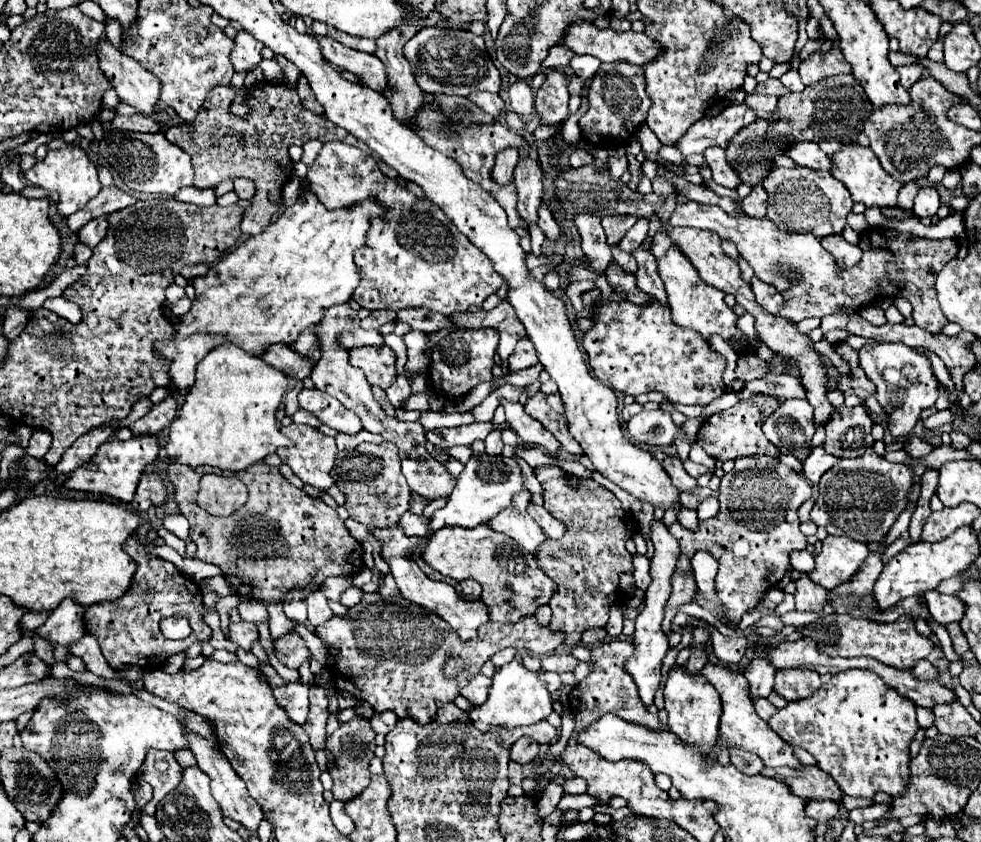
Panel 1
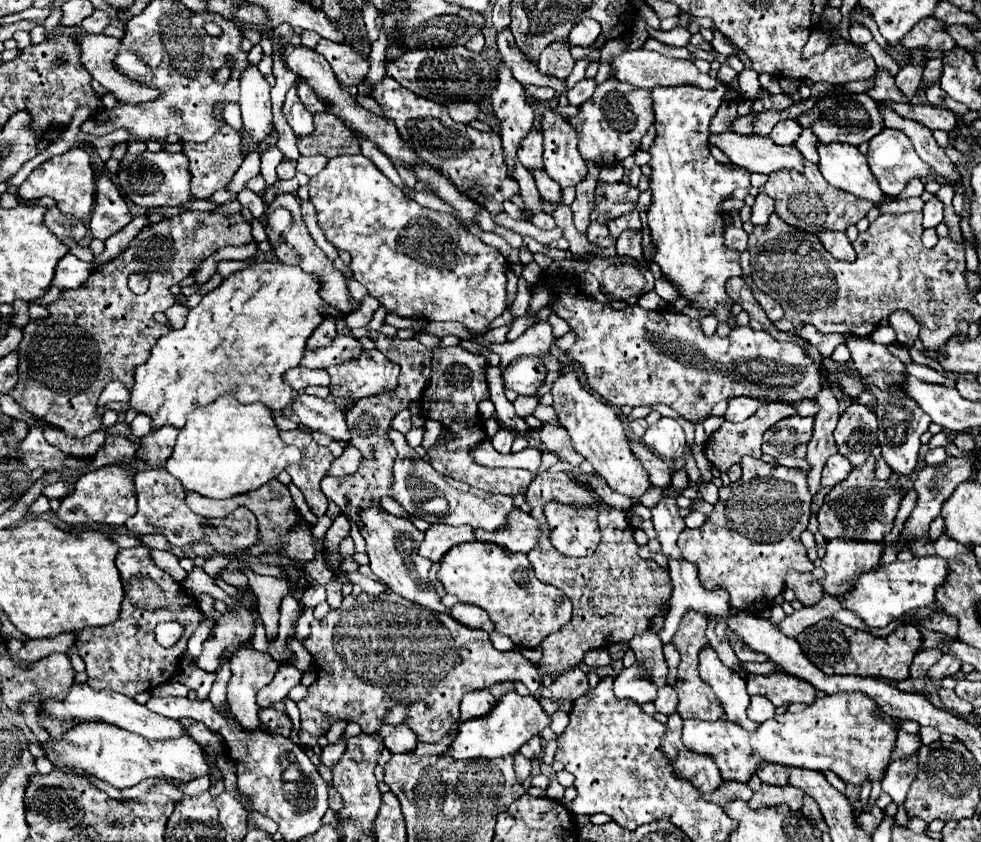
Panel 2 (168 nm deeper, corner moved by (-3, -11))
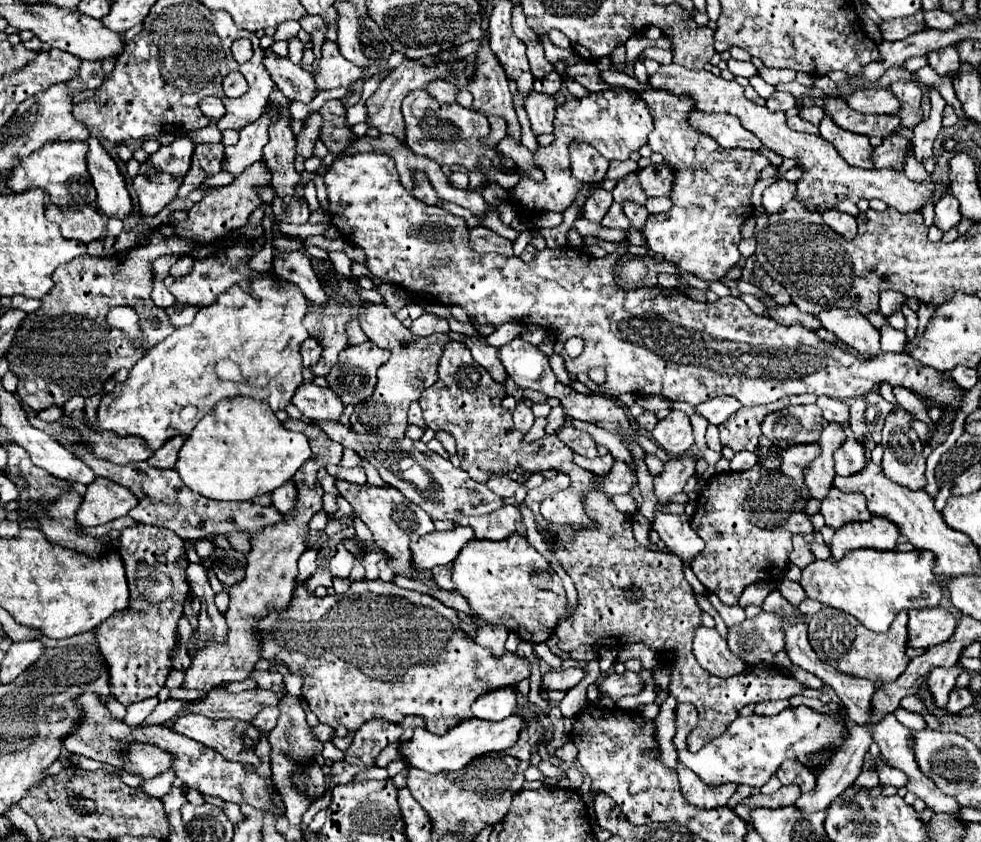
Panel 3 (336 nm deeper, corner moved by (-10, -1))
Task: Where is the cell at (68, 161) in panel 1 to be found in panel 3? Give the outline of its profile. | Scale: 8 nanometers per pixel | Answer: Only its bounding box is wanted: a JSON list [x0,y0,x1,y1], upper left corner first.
[7,142,97,204]

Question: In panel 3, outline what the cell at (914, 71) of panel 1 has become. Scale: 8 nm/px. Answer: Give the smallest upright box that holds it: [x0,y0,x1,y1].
[927,46,959,76]

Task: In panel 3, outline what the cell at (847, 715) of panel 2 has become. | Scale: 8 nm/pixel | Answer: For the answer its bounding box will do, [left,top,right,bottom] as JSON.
[675,704,847,786]

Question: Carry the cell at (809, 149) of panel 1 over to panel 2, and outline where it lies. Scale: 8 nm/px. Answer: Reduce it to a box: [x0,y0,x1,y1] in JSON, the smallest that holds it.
[710,130,804,174]

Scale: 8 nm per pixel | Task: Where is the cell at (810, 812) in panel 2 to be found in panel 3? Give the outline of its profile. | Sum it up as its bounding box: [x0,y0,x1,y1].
[775,760,817,792]

